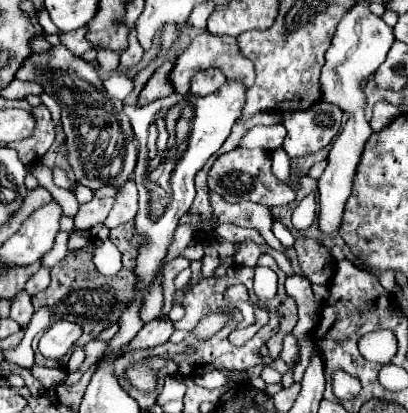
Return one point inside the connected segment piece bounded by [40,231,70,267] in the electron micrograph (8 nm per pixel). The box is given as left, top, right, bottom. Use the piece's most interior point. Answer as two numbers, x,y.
58,252

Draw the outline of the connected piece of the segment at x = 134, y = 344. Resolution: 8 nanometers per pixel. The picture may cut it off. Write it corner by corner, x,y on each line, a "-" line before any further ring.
156,319
146,323
138,335
130,341
130,349
148,349
148,347
156,347
168,341
174,332
174,323
170,319

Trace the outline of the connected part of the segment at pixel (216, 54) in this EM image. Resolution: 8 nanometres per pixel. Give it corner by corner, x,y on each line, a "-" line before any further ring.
204,31
204,33
200,33
200,35
190,43
190,47
180,55
180,59
178,59
176,65
174,65
174,71
170,73
170,81
174,83
176,93
186,95
188,89
190,89
190,79
192,79
192,75
194,75
196,71
200,71
200,69
210,67
210,65
222,69
222,71
228,75
228,79
242,79
246,87
250,87
250,85
254,83
254,63
252,63
250,59
242,57
240,47
238,47
238,41
236,41
234,37
230,37
230,35
214,35
214,33

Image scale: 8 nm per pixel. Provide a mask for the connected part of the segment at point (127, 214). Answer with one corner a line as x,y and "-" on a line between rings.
128,181
124,189
116,195
114,203
104,225
109,229
132,220
138,211
138,189
134,181

